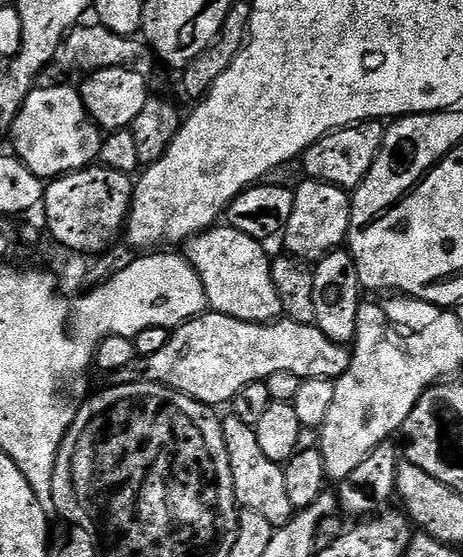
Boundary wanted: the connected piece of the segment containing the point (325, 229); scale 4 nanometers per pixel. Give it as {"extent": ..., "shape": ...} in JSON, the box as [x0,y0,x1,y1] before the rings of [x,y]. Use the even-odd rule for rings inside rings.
{"extent":[282,178,352,261],"shape":[[[305,178],[304,184],[294,191],[294,209],[290,213],[290,221],[282,232],[284,239],[283,250],[290,255],[297,255],[300,259],[315,261],[326,253],[337,250],[347,240],[352,216],[352,201],[349,192],[342,187],[335,187],[333,183],[323,183],[317,179]]]}

